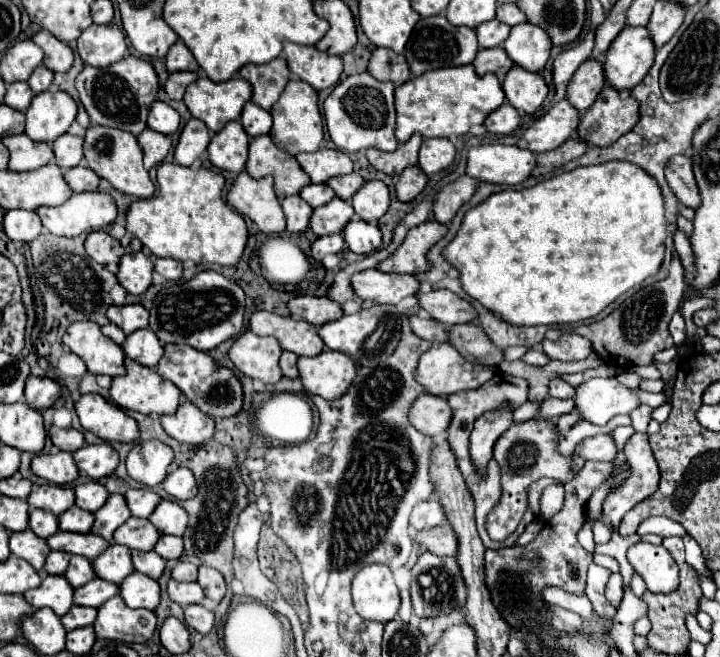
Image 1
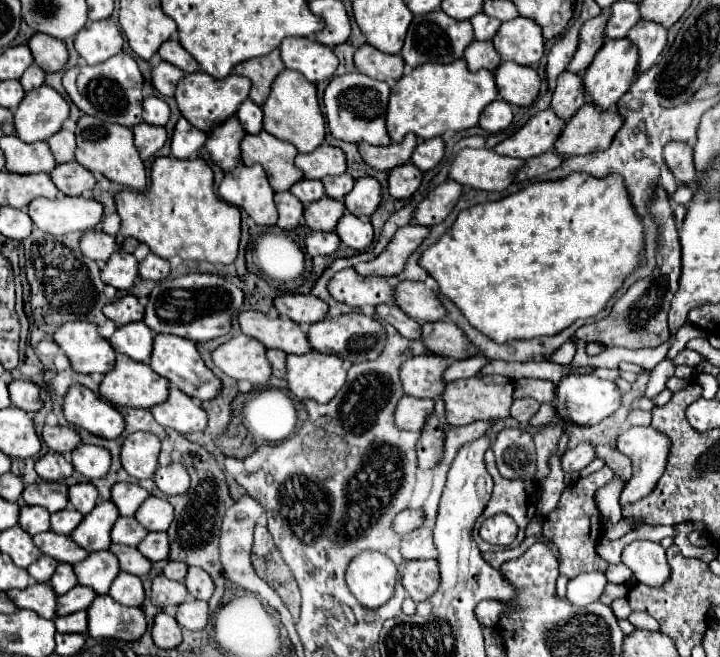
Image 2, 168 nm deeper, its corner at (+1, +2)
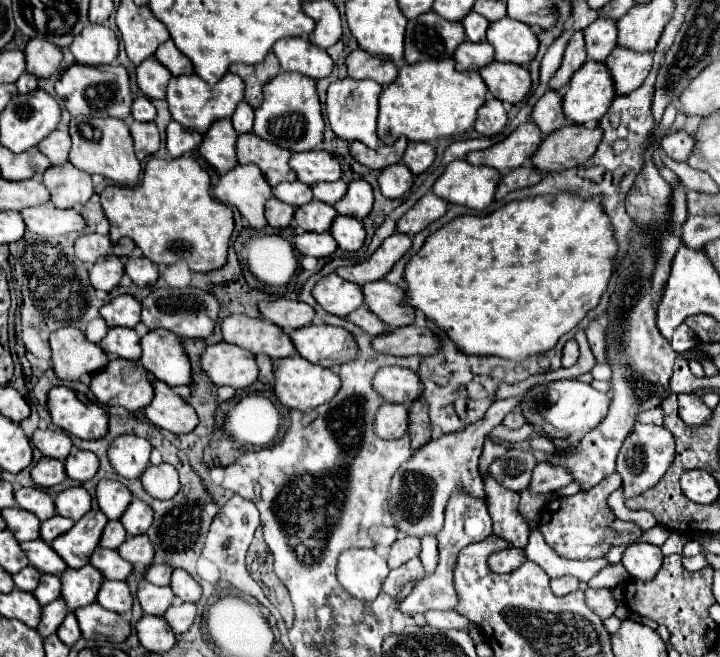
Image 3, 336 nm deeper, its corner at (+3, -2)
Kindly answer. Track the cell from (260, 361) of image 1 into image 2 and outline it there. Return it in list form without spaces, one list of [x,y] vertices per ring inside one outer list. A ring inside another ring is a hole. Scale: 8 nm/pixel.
[[[237,334],[213,352],[213,364],[235,380],[249,380],[253,386],[265,386],[271,378],[271,364],[265,352],[267,348],[259,340]]]

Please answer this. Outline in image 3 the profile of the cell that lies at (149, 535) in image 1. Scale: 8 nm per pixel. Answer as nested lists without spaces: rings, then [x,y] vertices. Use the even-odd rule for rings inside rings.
[[[111,520],[111,522],[107,522],[99,544],[101,544],[103,548],[113,548],[113,550],[117,550],[117,548],[125,542],[125,538],[127,538],[127,532],[125,532],[123,524],[121,524],[119,520]]]

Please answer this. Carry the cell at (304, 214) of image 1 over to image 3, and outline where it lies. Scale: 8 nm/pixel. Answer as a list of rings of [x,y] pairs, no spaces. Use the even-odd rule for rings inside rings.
[[[275,196],[267,202],[265,206],[265,216],[267,216],[267,222],[269,226],[273,228],[287,228],[295,216],[295,208],[277,200]]]

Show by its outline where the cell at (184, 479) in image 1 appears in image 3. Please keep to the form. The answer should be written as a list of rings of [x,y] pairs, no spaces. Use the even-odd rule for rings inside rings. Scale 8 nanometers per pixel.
[[[159,464],[159,466],[149,466],[143,476],[141,476],[143,488],[159,500],[171,500],[179,488],[179,474],[171,464]]]

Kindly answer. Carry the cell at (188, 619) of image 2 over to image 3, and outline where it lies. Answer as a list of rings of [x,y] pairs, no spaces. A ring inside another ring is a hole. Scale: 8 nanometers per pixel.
[[[191,602],[175,604],[165,612],[165,620],[169,622],[169,626],[173,628],[175,634],[187,632],[193,626],[195,618],[197,618],[197,606]]]

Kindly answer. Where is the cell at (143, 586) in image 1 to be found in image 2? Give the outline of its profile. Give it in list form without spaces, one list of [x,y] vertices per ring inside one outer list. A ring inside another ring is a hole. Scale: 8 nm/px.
[[[121,572],[117,576],[117,580],[111,584],[109,588],[109,596],[123,604],[123,606],[141,606],[139,602],[145,600],[145,592],[143,592],[143,584],[141,578],[131,576],[127,572]]]

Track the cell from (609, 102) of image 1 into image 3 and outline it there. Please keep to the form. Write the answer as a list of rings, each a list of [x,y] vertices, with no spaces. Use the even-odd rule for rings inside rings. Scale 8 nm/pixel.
[[[567,124],[557,132],[545,136],[541,148],[533,154],[533,166],[541,172],[561,172],[581,166],[589,160],[603,138],[601,126],[587,128],[583,124]]]

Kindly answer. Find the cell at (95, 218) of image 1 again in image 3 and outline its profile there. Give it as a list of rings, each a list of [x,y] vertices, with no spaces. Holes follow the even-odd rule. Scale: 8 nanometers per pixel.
[[[43,204],[21,210],[21,216],[25,216],[27,228],[31,232],[37,232],[39,236],[61,236],[87,228],[85,218],[75,208],[61,210],[53,204]]]

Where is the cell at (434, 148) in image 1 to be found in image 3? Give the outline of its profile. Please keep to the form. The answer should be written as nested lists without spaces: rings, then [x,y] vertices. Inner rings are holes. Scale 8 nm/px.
[[[409,142],[405,156],[403,156],[403,164],[413,174],[425,172],[433,164],[433,160],[435,160],[435,146],[427,142]]]

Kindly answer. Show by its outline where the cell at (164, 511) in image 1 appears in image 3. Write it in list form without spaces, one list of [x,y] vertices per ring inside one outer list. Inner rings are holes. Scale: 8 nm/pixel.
[[[135,498],[125,516],[121,516],[121,524],[125,526],[125,530],[131,534],[131,536],[137,536],[137,534],[145,534],[151,524],[153,524],[153,508],[149,504],[145,504],[143,500]]]

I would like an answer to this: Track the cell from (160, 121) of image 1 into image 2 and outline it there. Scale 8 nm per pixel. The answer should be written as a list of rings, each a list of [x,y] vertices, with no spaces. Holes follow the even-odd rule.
[[[149,96],[143,100],[143,120],[147,124],[155,124],[155,126],[165,126],[169,120],[169,106],[157,98],[157,96]]]

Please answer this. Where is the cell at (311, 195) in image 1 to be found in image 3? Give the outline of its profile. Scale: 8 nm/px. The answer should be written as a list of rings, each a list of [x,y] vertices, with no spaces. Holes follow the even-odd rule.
[[[295,180],[295,182],[281,182],[279,186],[273,188],[273,196],[279,198],[279,200],[283,200],[283,202],[291,200],[289,204],[295,206],[295,208],[299,208],[299,206],[303,206],[303,204],[307,204],[307,202],[313,200],[311,186],[299,182],[299,180]]]

